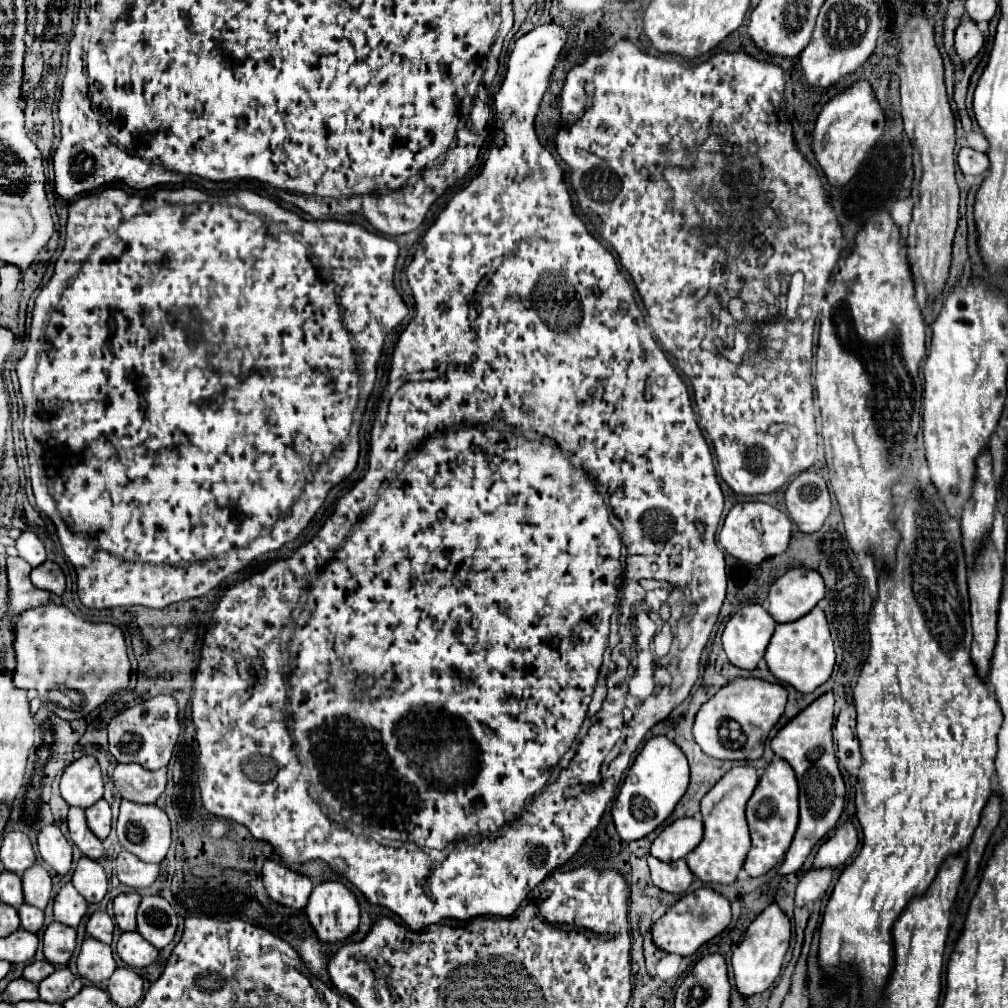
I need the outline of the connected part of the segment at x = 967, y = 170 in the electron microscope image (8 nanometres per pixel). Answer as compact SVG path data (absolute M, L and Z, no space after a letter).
M964 147L958 153L958 167L962 169L964 175L976 177L976 175L982 175L988 171L988 157L986 157L986 153Z

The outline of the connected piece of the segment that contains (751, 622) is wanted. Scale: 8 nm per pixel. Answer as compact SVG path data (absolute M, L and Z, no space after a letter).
M758 603L742 607L730 617L722 633L722 645L730 663L752 671L764 655L776 621Z

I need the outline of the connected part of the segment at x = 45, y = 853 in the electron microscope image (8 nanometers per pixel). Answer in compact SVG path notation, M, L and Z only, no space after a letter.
M46 825L38 833L38 851L42 859L60 875L66 875L72 865L72 847L58 825Z

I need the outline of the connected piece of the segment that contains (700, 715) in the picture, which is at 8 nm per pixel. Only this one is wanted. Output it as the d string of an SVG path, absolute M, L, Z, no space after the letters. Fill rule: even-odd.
M736 677L730 683L726 683L722 689L718 689L718 693L714 693L696 713L694 719L694 727L692 727L692 735L694 741L700 745L700 749L714 759L758 759L764 753L764 741L770 733L770 729L776 725L776 721L782 717L784 713L784 705L786 705L786 689L778 683L768 683L764 679L756 679L756 677ZM744 735L744 743L740 743L738 747L738 737Z

